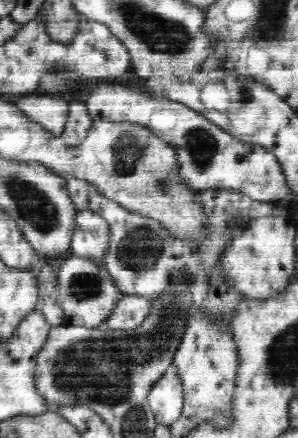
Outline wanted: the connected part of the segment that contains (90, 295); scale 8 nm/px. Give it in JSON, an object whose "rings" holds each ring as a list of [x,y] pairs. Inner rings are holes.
{"rings":[[[66,256],[58,270],[58,302],[66,312],[66,324],[93,329],[105,323],[114,313],[124,293],[113,283],[105,264],[88,257]]]}

